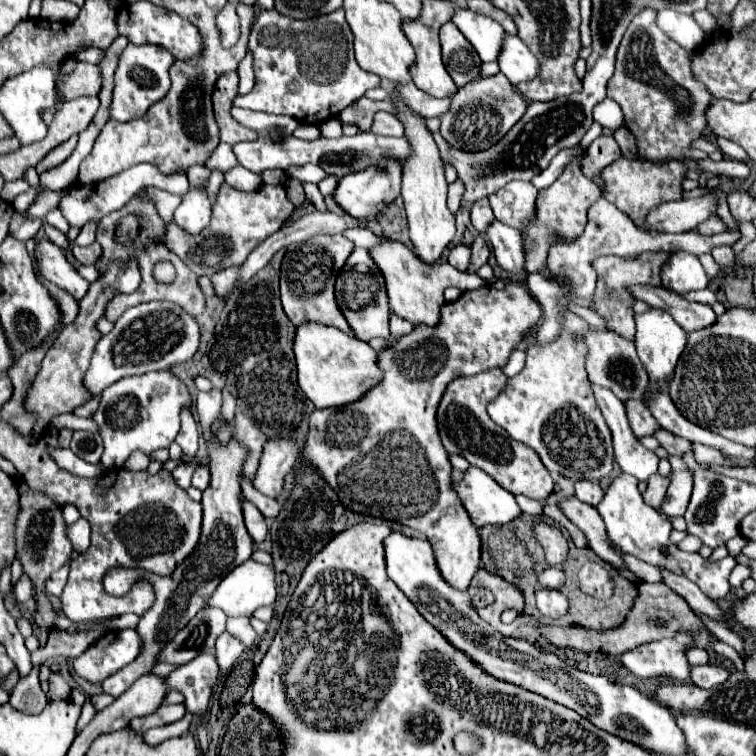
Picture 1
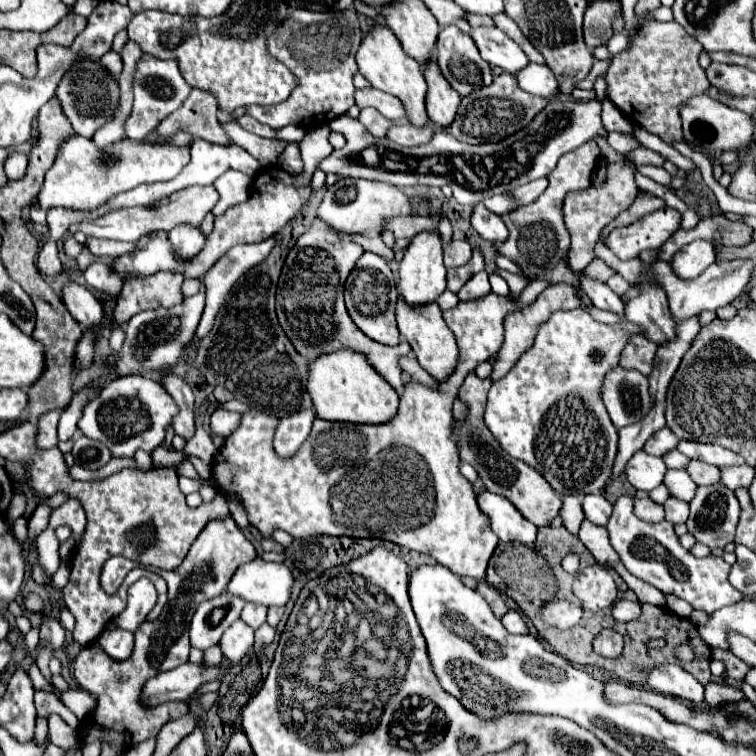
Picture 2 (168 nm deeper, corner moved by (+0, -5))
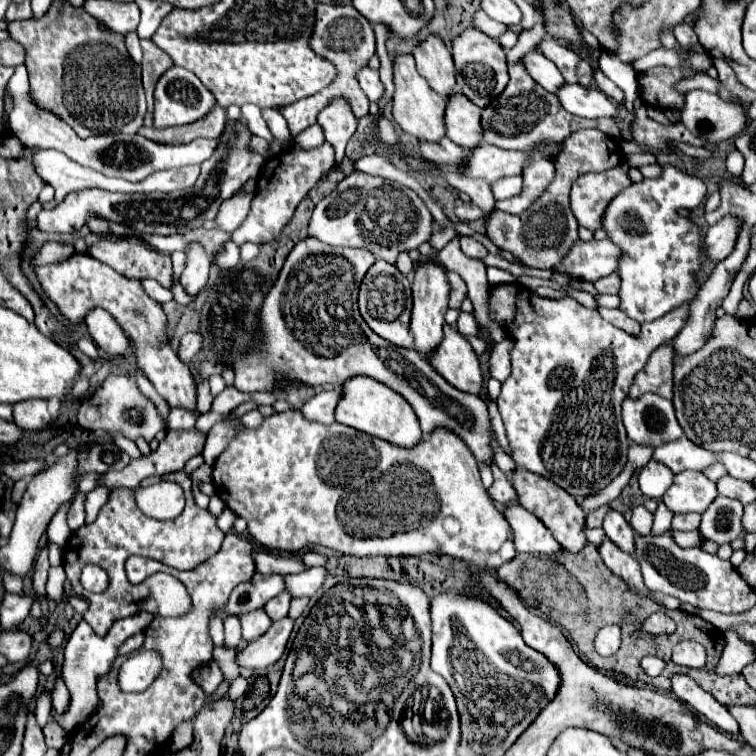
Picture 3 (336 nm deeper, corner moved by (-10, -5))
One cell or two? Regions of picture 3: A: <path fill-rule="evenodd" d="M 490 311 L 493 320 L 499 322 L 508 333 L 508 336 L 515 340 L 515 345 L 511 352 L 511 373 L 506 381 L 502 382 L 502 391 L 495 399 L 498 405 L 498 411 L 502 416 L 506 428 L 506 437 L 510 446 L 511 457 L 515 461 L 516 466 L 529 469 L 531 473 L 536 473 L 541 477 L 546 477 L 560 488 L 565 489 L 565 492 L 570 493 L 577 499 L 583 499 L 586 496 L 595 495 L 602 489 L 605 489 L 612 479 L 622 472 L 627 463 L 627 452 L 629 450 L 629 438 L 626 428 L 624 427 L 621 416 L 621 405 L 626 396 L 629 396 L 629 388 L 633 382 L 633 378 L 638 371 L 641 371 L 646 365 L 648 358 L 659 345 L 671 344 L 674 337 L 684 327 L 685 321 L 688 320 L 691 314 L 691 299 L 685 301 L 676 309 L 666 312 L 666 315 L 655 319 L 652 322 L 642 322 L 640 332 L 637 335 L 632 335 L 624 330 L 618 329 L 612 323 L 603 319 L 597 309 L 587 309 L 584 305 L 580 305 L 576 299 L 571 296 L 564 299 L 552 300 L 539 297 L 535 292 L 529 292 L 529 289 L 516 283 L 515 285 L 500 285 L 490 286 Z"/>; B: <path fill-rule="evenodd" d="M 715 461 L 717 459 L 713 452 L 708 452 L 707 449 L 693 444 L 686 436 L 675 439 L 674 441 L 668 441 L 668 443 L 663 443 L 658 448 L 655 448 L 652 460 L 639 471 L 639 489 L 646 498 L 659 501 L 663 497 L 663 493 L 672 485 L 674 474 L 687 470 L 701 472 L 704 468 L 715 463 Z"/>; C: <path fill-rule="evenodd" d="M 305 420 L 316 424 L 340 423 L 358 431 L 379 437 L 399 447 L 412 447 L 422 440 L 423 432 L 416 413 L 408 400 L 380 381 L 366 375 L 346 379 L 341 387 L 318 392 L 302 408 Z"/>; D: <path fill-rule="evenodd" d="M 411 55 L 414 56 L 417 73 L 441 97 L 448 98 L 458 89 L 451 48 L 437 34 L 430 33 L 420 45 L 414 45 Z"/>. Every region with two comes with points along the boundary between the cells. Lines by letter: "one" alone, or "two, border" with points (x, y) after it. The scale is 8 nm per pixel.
A: one
B: two, border (652, 460), (655, 459), (665, 464), (675, 473)
C: two, border (339, 387), (339, 398), (334, 407), (335, 421)
D: one

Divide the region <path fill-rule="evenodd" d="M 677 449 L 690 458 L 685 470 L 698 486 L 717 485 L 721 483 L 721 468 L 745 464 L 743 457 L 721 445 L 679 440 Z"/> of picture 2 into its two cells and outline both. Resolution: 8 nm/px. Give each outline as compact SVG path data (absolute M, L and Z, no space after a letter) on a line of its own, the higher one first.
M679 440L678 451L690 458L705 462L714 467L731 467L745 464L743 457L721 445L704 444L702 442Z
M696 459L690 460L690 464L685 467L688 475L696 485L707 486L721 483L721 470L719 467L709 465Z

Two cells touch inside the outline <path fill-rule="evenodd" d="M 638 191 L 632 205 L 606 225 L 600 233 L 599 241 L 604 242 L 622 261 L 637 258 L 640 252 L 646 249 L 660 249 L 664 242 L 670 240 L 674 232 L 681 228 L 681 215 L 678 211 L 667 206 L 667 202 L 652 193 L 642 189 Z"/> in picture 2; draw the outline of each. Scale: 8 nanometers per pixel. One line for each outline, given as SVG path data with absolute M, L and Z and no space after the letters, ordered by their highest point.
M639 189L638 191L639 192L637 193L636 199L632 202L632 205L602 229L599 241L602 241L602 243L605 242L612 229L626 227L626 225L630 225L631 223L634 223L634 221L638 221L638 219L641 219L648 213L654 213L654 211L665 207L667 204L667 202L648 191L644 191L642 189Z
M666 205L626 227L612 229L604 243L618 259L627 261L646 249L660 249L680 228L680 213Z

